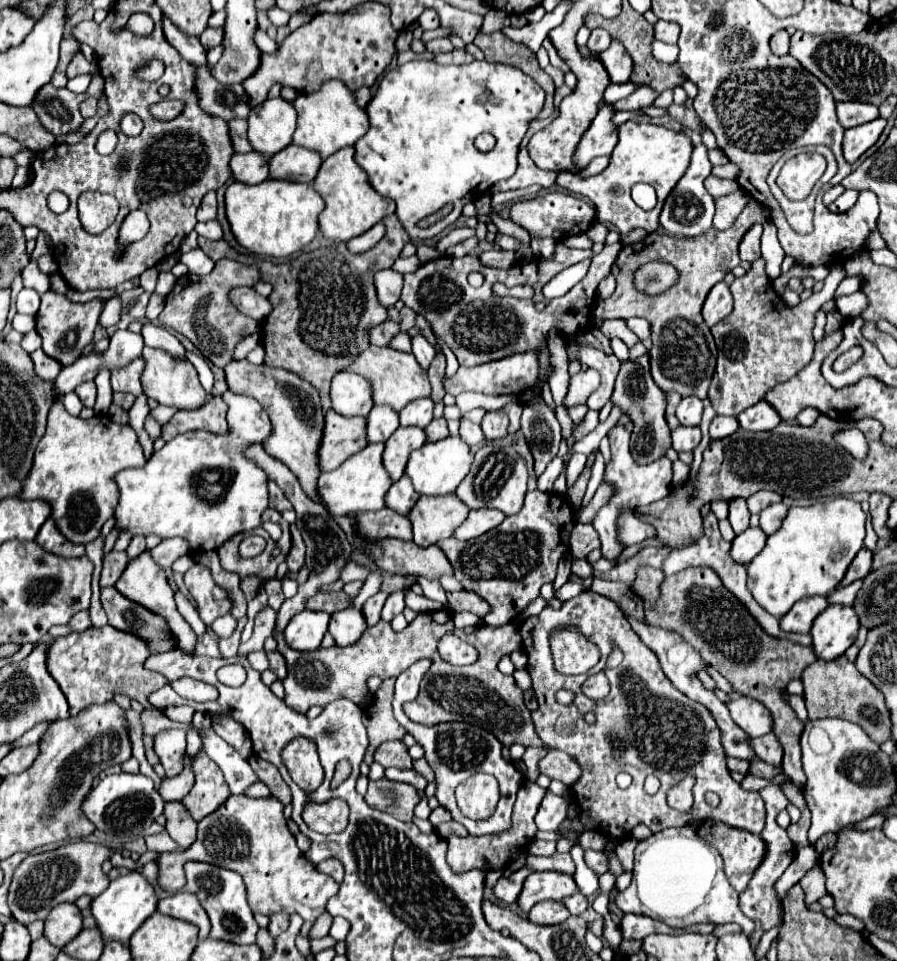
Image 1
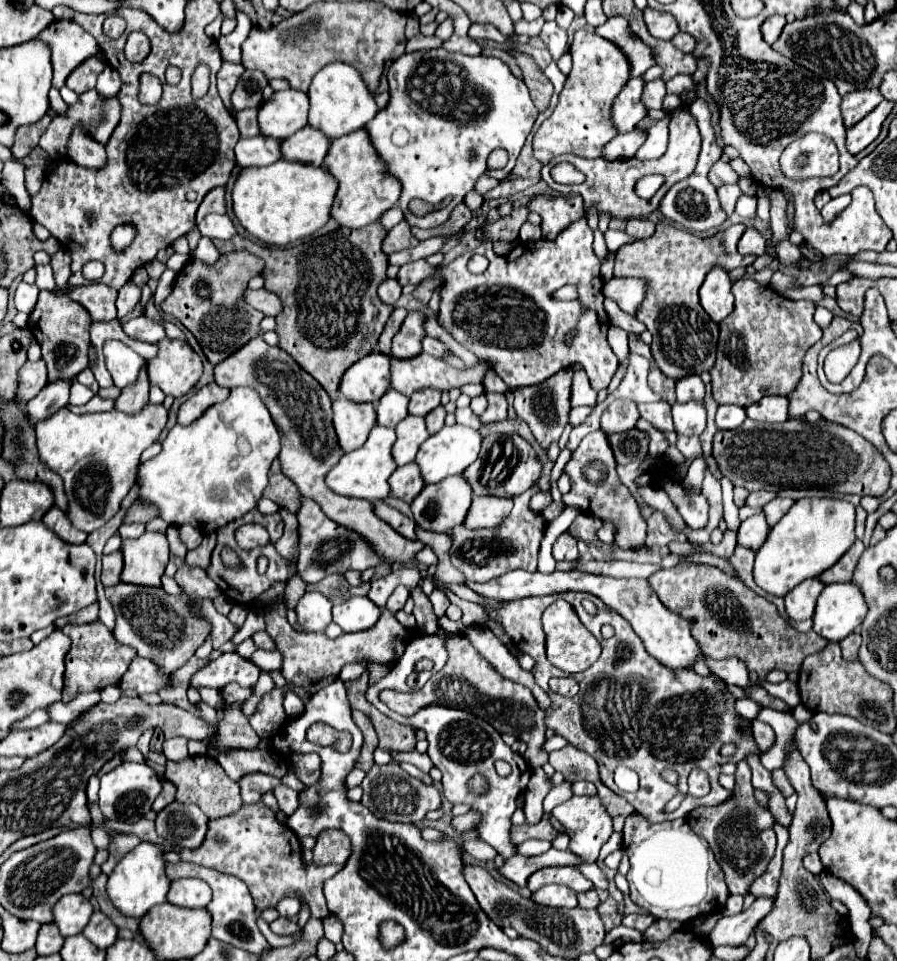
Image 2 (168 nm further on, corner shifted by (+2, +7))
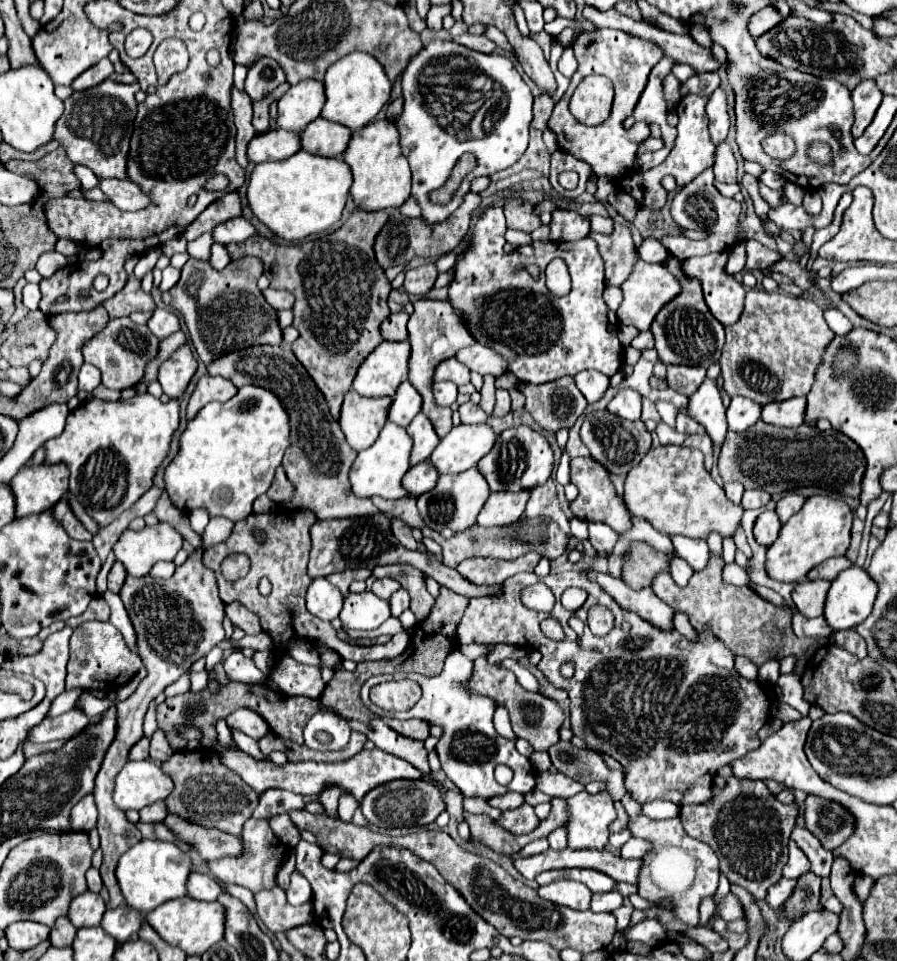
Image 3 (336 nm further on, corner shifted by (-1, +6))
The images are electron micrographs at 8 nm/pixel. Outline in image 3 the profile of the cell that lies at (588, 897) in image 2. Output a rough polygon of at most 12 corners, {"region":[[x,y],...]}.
{"region":[[620,892],[592,896],[592,912],[614,912],[624,902]]}

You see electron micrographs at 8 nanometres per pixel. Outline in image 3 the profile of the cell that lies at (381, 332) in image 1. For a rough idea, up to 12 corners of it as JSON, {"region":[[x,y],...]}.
{"region":[[390,314],[380,332],[384,340],[406,340],[408,314]]}

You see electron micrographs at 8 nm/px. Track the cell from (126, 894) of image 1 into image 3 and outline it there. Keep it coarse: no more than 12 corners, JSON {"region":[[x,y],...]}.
{"region":[[140,840],[116,878],[126,904],[152,912],[186,896],[192,860],[174,842]]}

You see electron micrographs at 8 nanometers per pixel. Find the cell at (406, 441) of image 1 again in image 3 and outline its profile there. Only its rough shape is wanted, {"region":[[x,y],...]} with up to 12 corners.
{"region":[[420,412],[406,430],[414,440],[410,464],[428,460],[438,442]]}

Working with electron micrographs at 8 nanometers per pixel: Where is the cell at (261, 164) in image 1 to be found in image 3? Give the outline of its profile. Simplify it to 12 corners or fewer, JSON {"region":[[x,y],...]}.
{"region":[[284,128],[248,144],[254,164],[284,160],[300,150],[300,134]]}

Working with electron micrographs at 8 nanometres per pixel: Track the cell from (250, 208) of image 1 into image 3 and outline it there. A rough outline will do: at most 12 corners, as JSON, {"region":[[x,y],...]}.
{"region":[[300,150],[262,162],[248,204],[276,236],[340,220],[352,172]]}

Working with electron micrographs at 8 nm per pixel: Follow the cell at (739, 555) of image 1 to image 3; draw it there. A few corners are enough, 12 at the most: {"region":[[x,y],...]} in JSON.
{"region":[[766,510],[754,524],[754,536],[770,546],[778,538],[778,514]]}

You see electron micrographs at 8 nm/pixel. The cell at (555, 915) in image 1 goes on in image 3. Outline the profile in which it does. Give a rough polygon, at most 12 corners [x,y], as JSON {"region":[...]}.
{"region":[[576,880],[540,886],[538,894],[560,906],[588,910],[592,892]]}

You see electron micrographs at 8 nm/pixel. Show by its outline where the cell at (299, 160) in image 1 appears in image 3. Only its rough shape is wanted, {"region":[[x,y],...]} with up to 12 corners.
{"region":[[316,118],[300,136],[316,156],[342,156],[352,130]]}

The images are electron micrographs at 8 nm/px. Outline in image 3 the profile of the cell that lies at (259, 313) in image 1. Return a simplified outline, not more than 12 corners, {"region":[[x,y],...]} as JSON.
{"region":[[274,288],[264,290],[264,298],[276,310],[294,306],[294,296]]}

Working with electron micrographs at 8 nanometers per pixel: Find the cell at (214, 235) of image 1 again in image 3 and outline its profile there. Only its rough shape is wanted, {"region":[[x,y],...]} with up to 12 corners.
{"region":[[232,218],[212,230],[214,242],[244,242],[256,234],[246,218]]}

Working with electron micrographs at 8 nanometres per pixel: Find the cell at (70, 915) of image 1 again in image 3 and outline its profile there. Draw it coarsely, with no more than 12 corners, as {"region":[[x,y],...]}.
{"region":[[88,890],[72,900],[68,916],[76,928],[100,924],[106,904]]}

